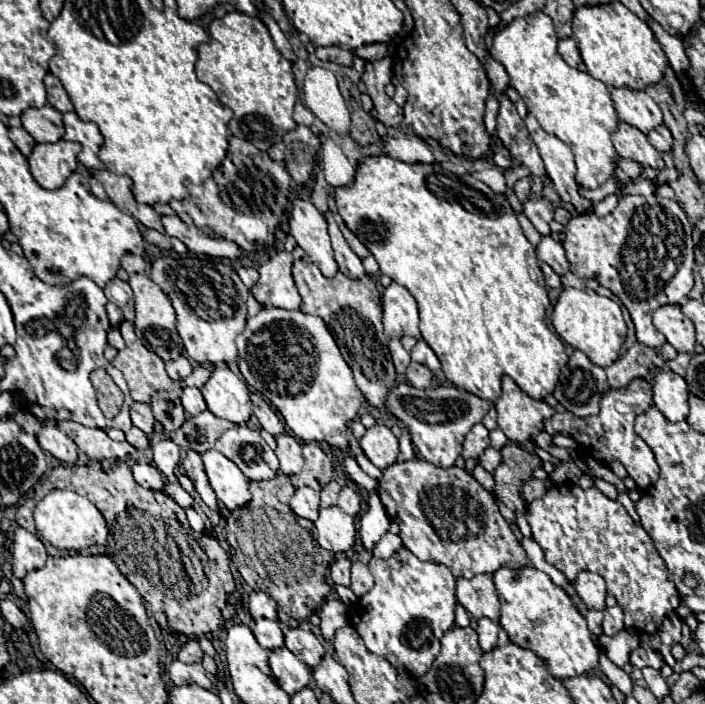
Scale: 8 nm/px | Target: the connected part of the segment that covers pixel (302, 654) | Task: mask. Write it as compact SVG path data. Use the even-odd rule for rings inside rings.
M290 628L290 630L286 630L284 636L286 636L288 650L310 668L318 666L320 660L326 656L324 646L320 644L320 640L310 630Z

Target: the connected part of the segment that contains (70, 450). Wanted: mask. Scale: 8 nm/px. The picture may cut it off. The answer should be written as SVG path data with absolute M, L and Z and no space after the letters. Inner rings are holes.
M44 426L42 432L38 434L38 442L42 450L50 452L64 464L74 464L78 460L76 444L58 426Z

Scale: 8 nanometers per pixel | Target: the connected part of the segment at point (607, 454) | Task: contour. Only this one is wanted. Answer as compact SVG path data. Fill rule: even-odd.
M636 378L624 388L608 390L600 400L598 414L586 416L586 418L574 416L572 412L554 414L552 418L544 420L544 430L552 436L562 434L572 438L578 444L576 450L580 454L588 454L596 458L600 464L610 464L612 460L620 460L628 470L628 476L638 484L638 488L646 490L656 482L660 468L648 444L634 432L634 418L644 410L648 410L650 406L652 406L652 384L648 384L644 378Z

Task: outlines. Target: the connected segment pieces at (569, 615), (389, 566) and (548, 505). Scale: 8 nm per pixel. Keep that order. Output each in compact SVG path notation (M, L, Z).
M502 566L492 574L492 582L500 600L498 624L504 628L512 644L532 650L558 680L590 674L598 668L598 648L590 638L584 616L576 610L568 594L548 578L548 574L532 566L520 570Z
M404 546L386 560L372 558L368 562L368 566L370 566L370 572L372 572L376 582L374 582L372 590L368 594L360 596L358 602L352 606L352 612L350 612L352 626L356 628L356 632L360 634L360 638L364 640L364 644L370 652L388 658L388 662L402 676L420 678L422 674L428 672L434 658L438 656L442 634L454 626L454 608L456 608L454 586L456 586L456 580L446 566L440 566L438 562L432 562L432 560L422 562Z
M562 484L562 488L554 486L546 492L544 498L534 500L530 504L526 520L532 528L534 540L544 550L548 564L556 566L562 574L566 574L570 582L574 582L580 570L596 572L606 580L606 592L614 596L618 606L624 610L626 630L636 634L656 634L662 628L664 618L678 608L680 604L678 590L672 582L670 572L666 570L664 560L656 552L650 536L644 532L642 526L638 526L630 518L630 514L624 510L624 506L618 500L606 498L598 488L592 486L588 490L582 490L576 484Z

